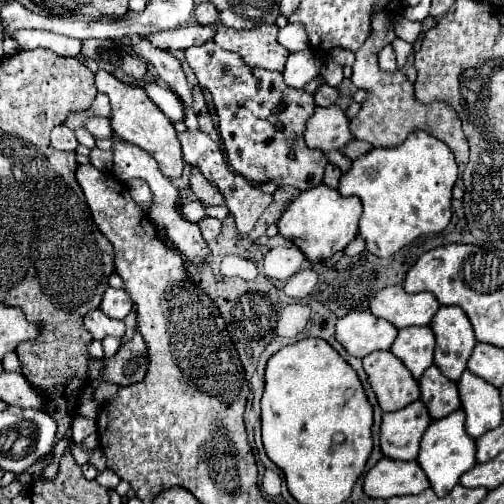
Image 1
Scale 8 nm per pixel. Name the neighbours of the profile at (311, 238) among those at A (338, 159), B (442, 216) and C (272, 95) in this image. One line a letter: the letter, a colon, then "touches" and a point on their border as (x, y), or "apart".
A: apart
B: touches (361, 206)
C: touches (310, 189)

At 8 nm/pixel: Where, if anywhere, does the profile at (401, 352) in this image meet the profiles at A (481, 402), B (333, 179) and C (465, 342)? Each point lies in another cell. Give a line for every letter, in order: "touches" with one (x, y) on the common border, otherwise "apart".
A: apart
B: apart
C: touches (435, 342)

